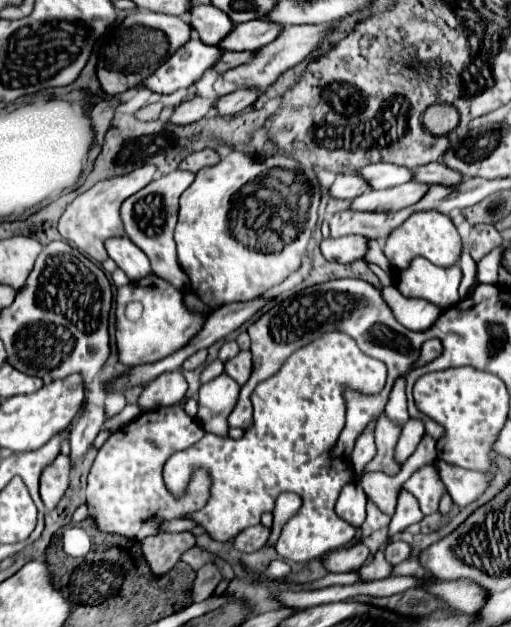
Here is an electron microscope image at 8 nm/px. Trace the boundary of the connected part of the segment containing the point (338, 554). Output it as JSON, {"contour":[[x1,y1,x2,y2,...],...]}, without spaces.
{"contour":[[364,544,344,548,344,550,332,550,323,555,325,568,331,573,346,573,360,568,360,558,368,558,370,550]]}

